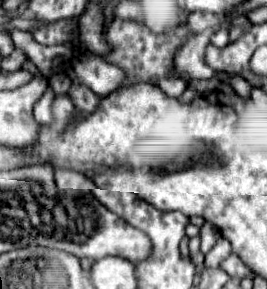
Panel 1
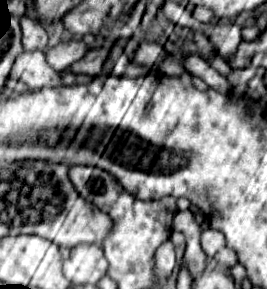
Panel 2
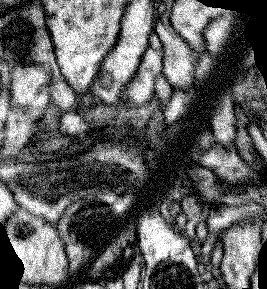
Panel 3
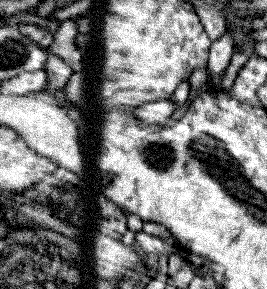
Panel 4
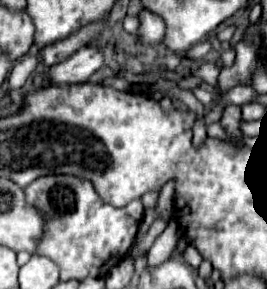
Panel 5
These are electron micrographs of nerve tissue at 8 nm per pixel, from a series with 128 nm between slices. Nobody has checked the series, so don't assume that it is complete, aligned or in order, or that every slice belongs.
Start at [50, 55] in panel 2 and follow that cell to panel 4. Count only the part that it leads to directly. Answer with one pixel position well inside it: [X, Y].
[27, 83]

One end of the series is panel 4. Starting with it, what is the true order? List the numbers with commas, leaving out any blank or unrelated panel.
4, 1, 2, 5, 3

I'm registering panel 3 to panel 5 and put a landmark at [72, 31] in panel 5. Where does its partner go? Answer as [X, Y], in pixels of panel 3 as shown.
[106, 58]

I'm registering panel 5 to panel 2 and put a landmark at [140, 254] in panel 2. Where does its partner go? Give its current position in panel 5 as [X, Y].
[105, 261]

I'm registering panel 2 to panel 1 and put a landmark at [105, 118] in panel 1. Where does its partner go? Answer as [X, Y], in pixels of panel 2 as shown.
[130, 102]

